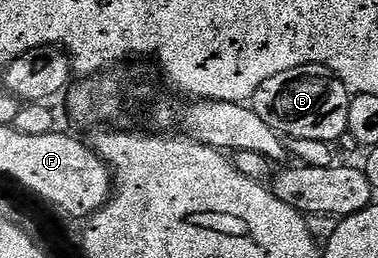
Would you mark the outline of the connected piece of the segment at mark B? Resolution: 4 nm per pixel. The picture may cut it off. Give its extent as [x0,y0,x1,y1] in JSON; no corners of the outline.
[252,64,352,144]

